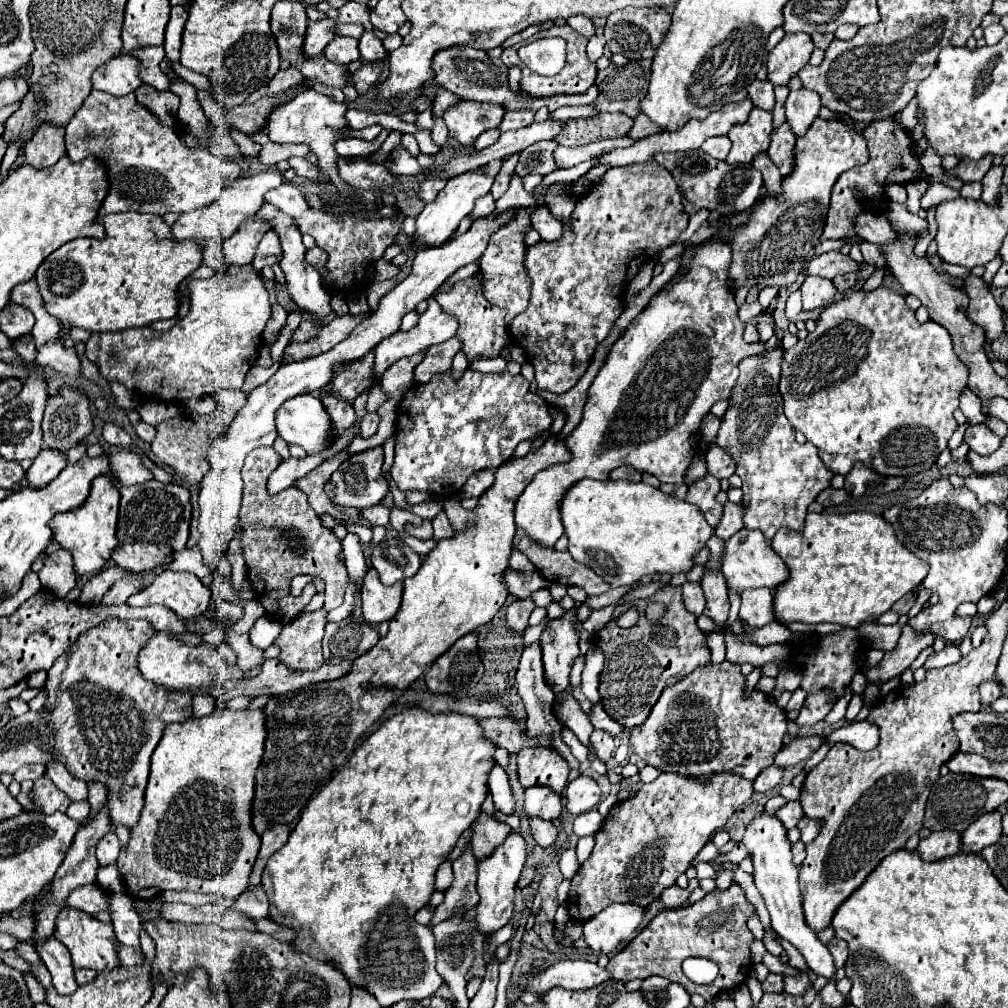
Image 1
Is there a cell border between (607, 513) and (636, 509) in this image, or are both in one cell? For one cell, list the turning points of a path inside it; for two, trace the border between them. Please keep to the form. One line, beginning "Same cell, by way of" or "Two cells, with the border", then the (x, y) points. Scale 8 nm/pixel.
Same cell, by way of (608, 514)

